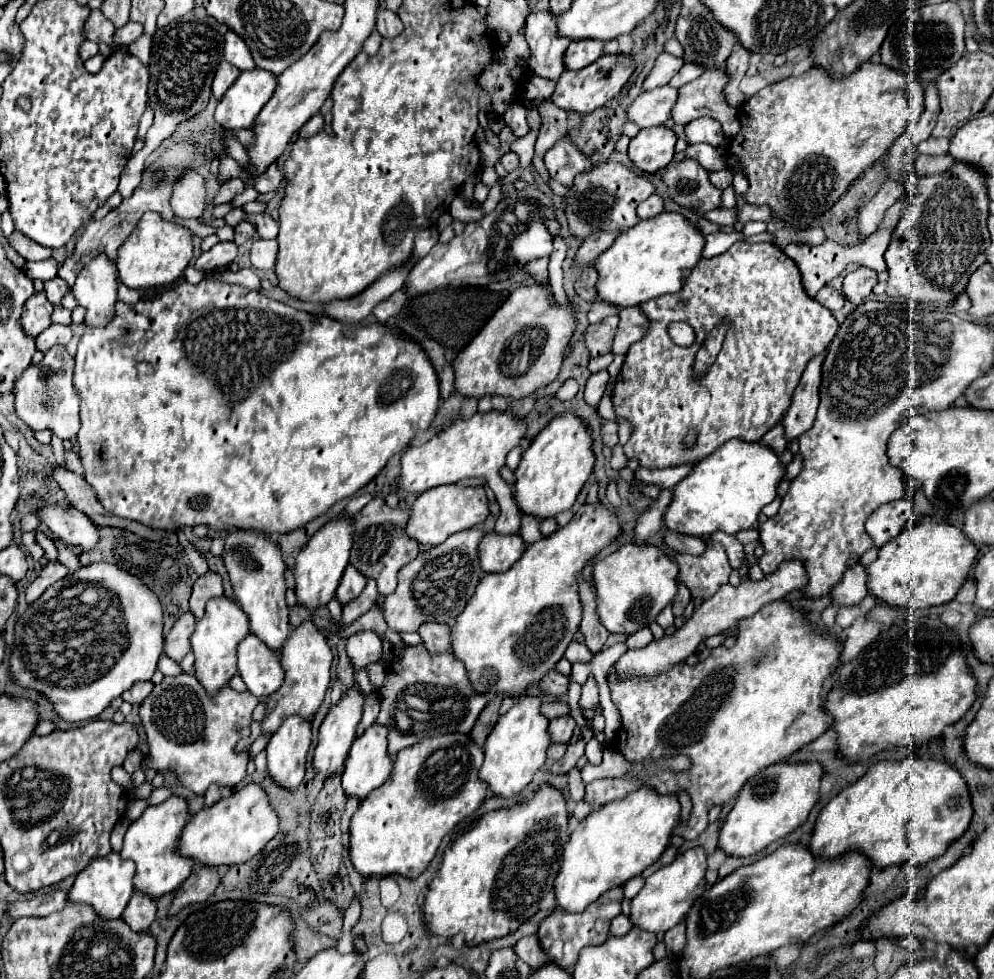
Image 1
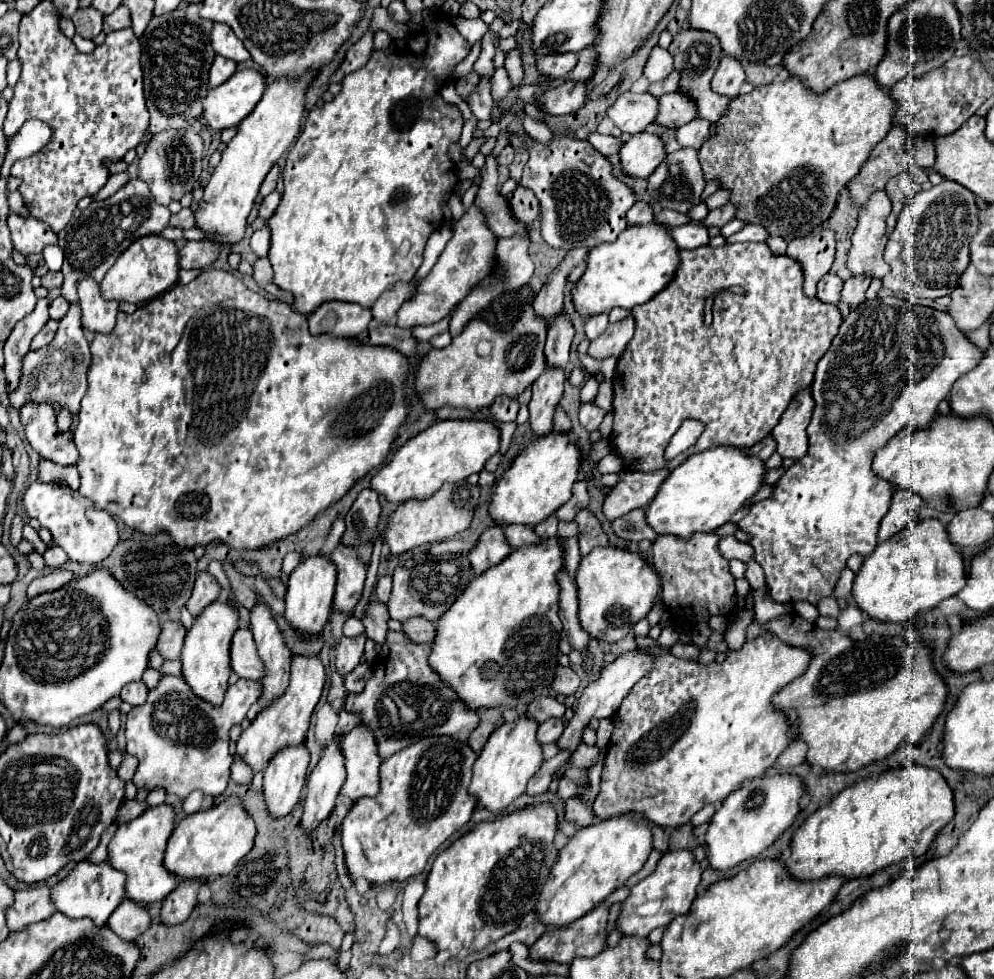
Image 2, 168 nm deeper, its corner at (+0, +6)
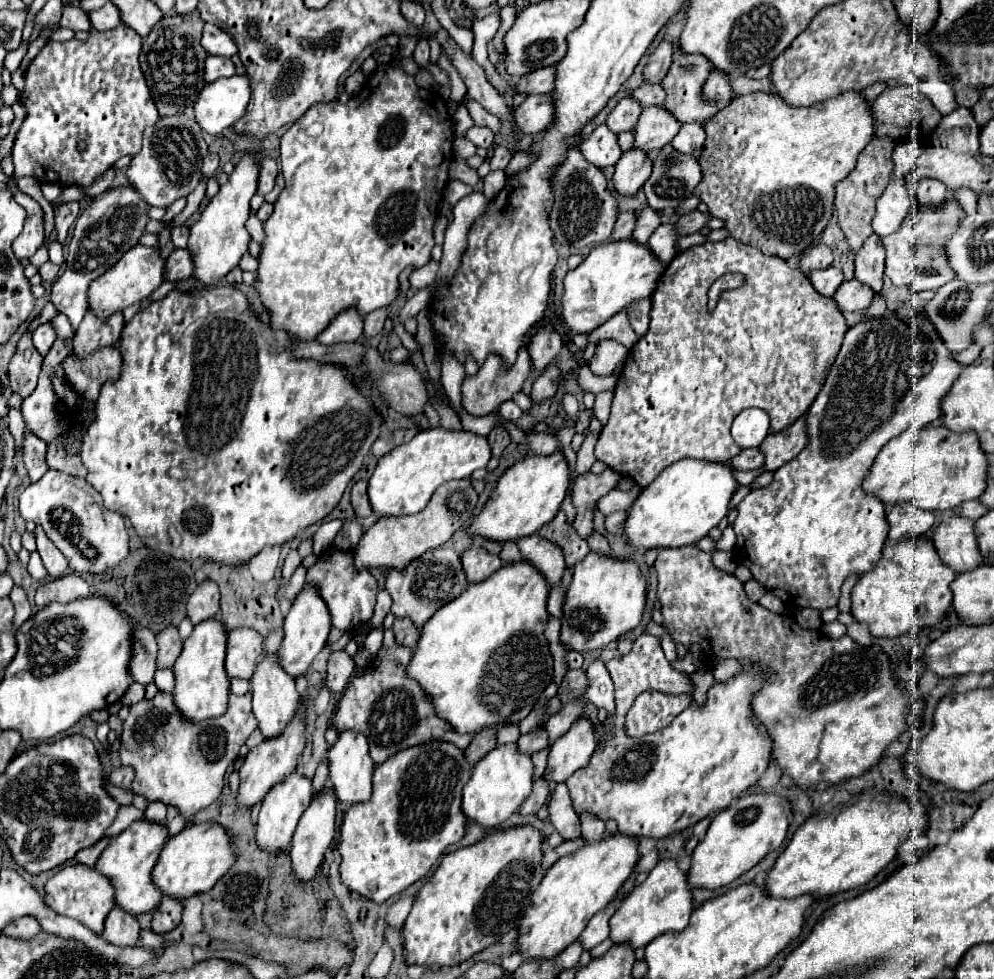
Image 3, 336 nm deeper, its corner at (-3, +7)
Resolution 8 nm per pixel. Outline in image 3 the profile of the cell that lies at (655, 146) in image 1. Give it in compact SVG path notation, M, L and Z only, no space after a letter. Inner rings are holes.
M632 148L622 154L622 158L616 162L616 172L614 172L614 188L620 194L634 196L644 182L650 178L652 172L652 160L648 158L646 152Z

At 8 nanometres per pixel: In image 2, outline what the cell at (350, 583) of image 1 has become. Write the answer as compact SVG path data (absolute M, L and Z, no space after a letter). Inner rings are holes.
M337 545L335 551L329 555L337 569L337 585L335 585L335 599L333 609L339 613L351 613L361 599L363 583L365 583L365 563L359 561L357 549L351 545Z

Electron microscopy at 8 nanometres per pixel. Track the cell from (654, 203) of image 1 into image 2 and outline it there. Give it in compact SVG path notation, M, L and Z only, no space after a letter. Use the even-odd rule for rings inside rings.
M637 201L629 211L627 211L627 225L647 225L653 221L653 209L647 203Z

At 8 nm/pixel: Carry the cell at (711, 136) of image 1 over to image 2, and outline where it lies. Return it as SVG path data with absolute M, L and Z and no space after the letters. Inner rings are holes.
M693 119L689 121L687 125L679 127L675 131L675 139L681 147L693 147L693 149L701 149L701 145L709 139L709 129L711 125L707 125L707 121L699 121L699 119Z

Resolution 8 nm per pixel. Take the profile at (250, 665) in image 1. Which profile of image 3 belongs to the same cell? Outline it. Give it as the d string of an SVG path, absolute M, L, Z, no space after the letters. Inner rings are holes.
M236 628L228 632L226 672L230 678L250 680L256 662L262 654L262 636L250 628Z

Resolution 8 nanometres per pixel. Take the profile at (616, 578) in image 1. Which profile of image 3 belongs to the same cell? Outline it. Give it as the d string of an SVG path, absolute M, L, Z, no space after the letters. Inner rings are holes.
M590 552L574 566L572 584L568 586L564 598L564 622L560 640L564 646L578 652L602 648L640 624L644 604L646 580L634 560L620 560L614 556Z

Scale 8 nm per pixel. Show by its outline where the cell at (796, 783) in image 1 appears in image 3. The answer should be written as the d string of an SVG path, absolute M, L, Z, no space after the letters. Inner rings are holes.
M746 794L746 796L738 798L738 802L734 806L730 806L714 816L704 840L696 846L696 850L692 854L692 868L688 872L688 882L694 888L710 888L710 890L728 886L730 882L734 882L738 876L742 876L752 866L756 866L768 852L776 850L784 842L790 812L792 812L790 800L780 794L762 794L760 798L756 798L756 794Z

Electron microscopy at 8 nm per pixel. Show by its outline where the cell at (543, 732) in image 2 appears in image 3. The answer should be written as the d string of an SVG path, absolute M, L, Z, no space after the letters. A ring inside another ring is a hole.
M538 728L534 732L528 732L524 736L518 738L518 750L526 752L526 754L534 754L538 750L544 750L550 742L548 742L548 732L544 728Z

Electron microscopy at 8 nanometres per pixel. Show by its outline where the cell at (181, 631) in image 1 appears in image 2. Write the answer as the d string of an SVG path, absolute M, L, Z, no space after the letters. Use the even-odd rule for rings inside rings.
M165 621L161 625L161 635L159 635L155 649L159 651L163 659L179 659L185 635L187 631L181 625L181 621Z

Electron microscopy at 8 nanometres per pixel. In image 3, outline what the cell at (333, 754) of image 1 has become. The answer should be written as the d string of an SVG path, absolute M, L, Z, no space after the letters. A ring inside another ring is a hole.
M324 788L322 792L316 792L312 796L306 812L302 814L302 820L298 822L294 838L292 838L292 850L290 850L290 858L294 864L292 870L300 882L314 878L318 866L324 862L324 852L328 850L334 838L334 822L336 822L336 796L334 796L334 790Z

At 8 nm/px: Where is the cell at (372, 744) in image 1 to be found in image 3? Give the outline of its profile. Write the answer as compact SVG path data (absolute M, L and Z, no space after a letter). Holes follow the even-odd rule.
M346 730L338 736L336 744L330 748L328 752L328 760L330 760L330 778L334 784L334 792L336 798L346 804L352 806L356 802L366 802L370 800L372 794L372 772L374 772L374 762L370 758L368 752L368 742L360 732L354 730Z

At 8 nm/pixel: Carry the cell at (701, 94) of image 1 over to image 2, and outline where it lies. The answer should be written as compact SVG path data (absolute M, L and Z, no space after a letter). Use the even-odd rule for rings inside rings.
M673 91L659 99L659 113L655 117L657 125L663 125L667 129L677 129L689 123L691 119L695 119L695 109L691 109L691 105L687 105L687 101L679 97L679 93Z

